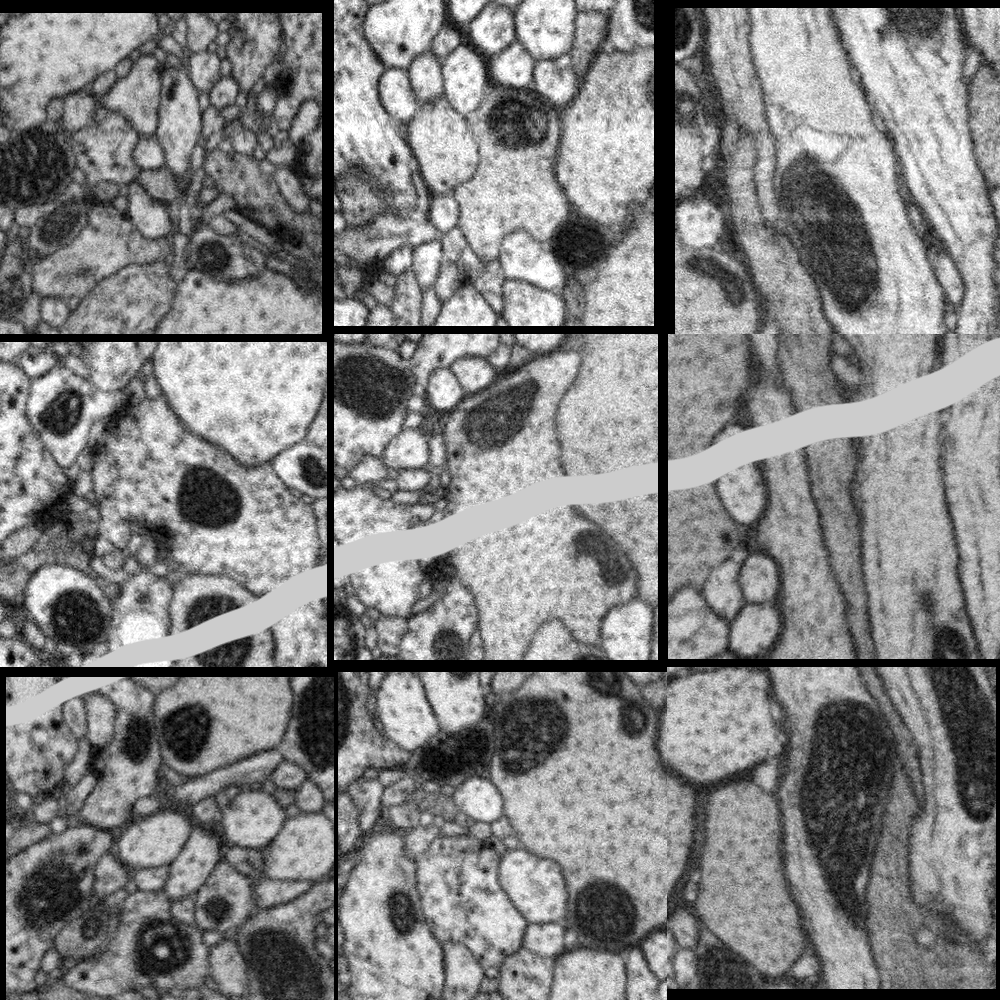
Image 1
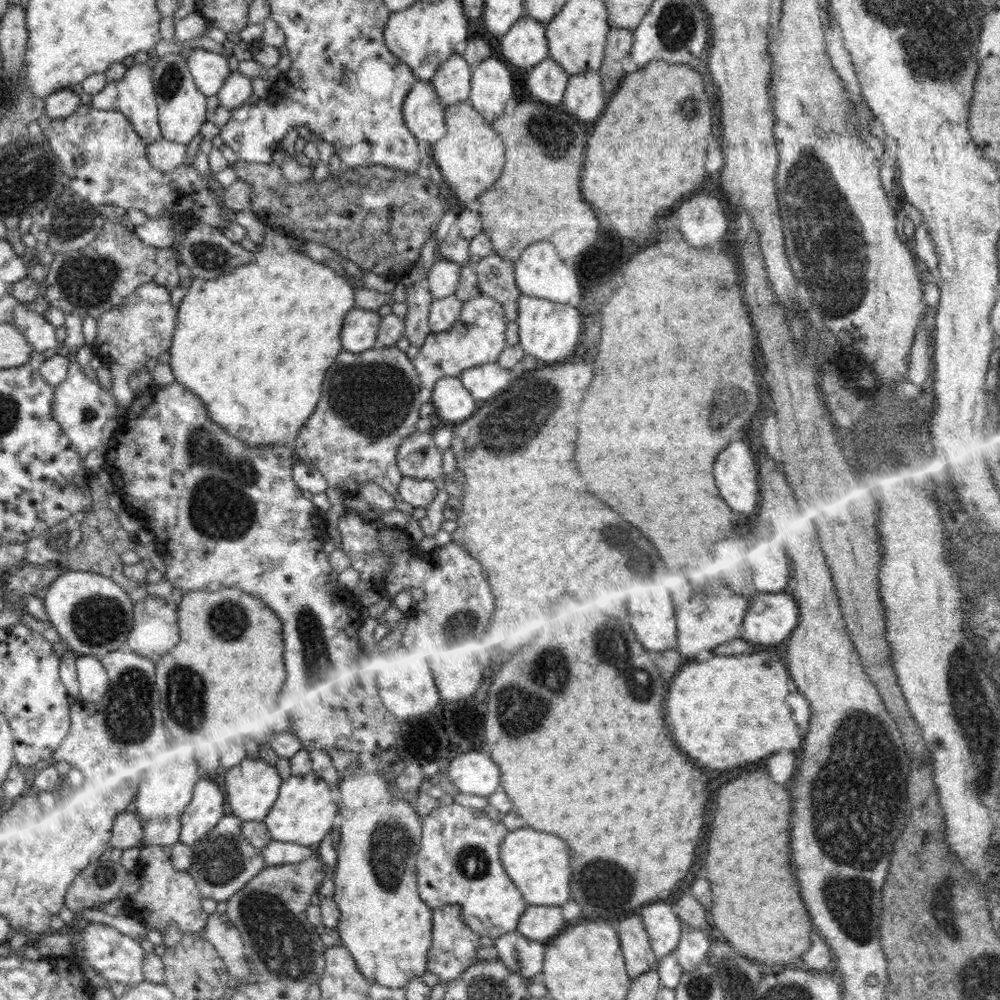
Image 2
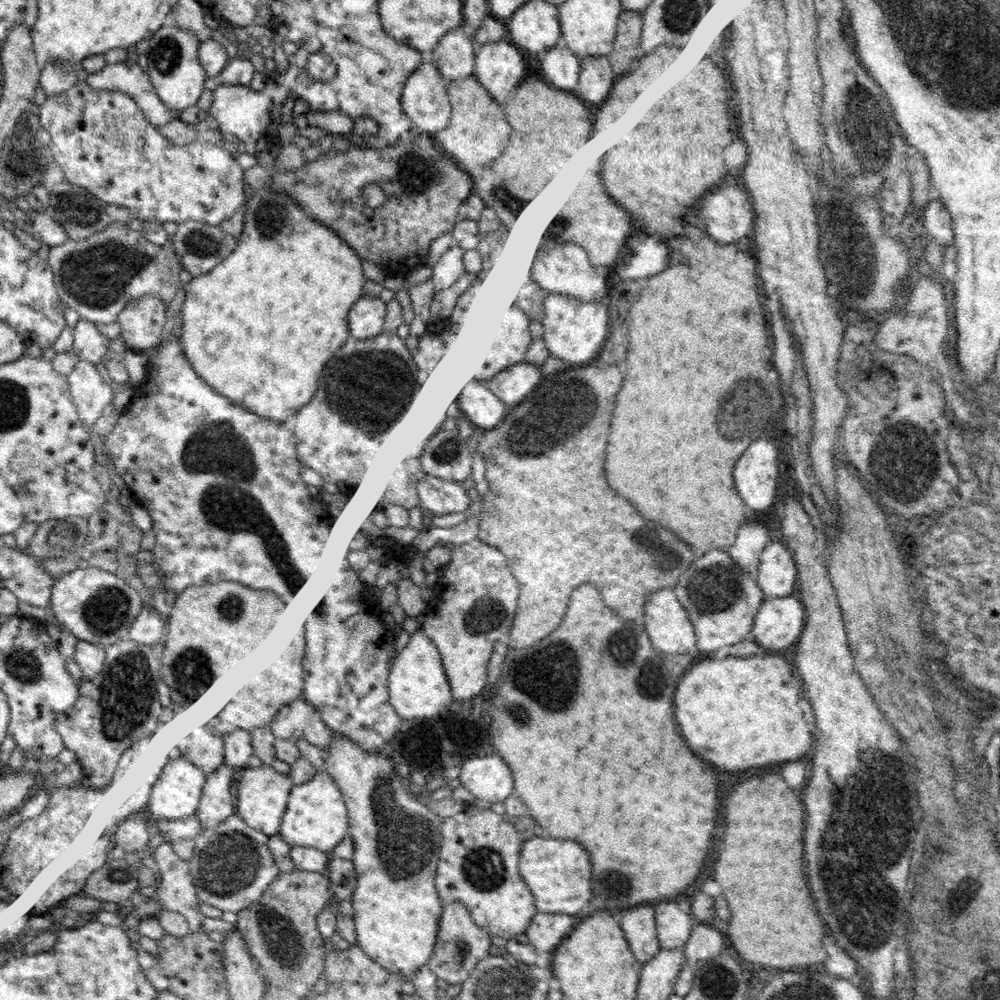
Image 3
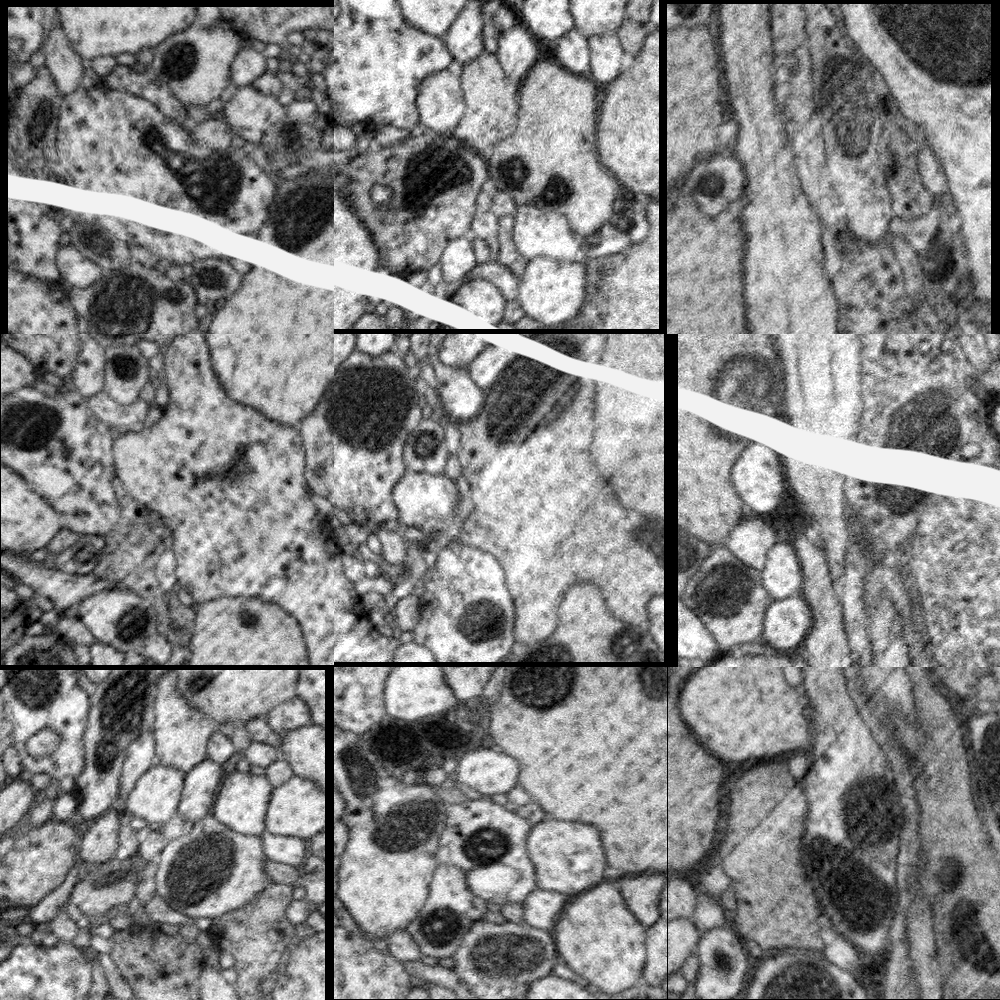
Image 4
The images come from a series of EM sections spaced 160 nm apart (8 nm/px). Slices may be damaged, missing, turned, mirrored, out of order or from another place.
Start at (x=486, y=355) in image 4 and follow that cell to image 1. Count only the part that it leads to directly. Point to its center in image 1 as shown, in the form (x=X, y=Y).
(x=474, y=374)

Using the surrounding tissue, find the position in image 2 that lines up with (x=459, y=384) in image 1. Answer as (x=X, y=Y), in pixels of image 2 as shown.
(x=457, y=397)

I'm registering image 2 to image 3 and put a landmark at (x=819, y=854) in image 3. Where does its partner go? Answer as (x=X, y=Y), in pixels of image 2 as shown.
(x=812, y=843)

